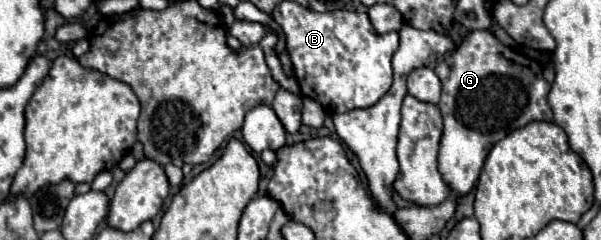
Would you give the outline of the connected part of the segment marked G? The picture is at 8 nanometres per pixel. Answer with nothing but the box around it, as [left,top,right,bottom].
[434,30,552,196]

